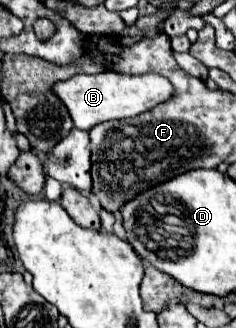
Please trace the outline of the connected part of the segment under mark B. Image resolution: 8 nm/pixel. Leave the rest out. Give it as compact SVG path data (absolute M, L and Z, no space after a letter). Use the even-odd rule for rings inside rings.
M106 70L100 74L74 74L72 78L60 80L52 86L54 96L62 100L74 126L80 130L90 130L92 126L106 120L118 120L118 118L130 118L130 116L142 114L150 110L152 106L170 98L172 90L174 90L172 84L160 74L128 76L128 74L118 74L112 70Z

